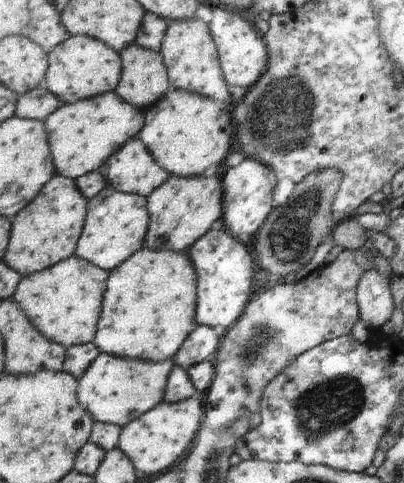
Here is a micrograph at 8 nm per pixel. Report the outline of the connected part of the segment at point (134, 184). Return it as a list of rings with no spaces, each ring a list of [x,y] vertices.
[[[137,136],[133,140],[129,140],[119,152],[115,152],[98,171],[90,172],[85,176],[79,177],[77,183],[79,190],[81,190],[83,196],[86,196],[88,201],[95,198],[98,194],[101,194],[108,186],[125,193],[148,197],[150,194],[153,194],[157,188],[161,187],[162,184],[165,184],[167,179],[170,178],[170,175],[171,174],[155,160],[155,156],[151,154],[150,149],[148,149],[146,144]]]

